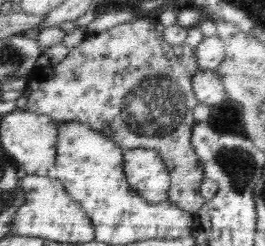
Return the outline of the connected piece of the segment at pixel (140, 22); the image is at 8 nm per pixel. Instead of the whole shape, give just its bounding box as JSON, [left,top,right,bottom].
[23,18,207,217]

